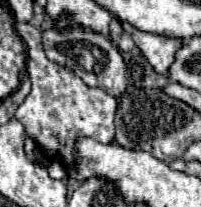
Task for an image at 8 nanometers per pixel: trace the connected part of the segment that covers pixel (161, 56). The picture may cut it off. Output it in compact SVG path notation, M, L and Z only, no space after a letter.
M127 21L121 23L123 29L133 37L135 45L141 49L141 53L147 57L147 61L153 65L157 73L167 75L169 65L173 63L173 53L177 51L177 45L181 45L181 39L171 39L171 37L161 37L153 33L143 33L129 25Z

